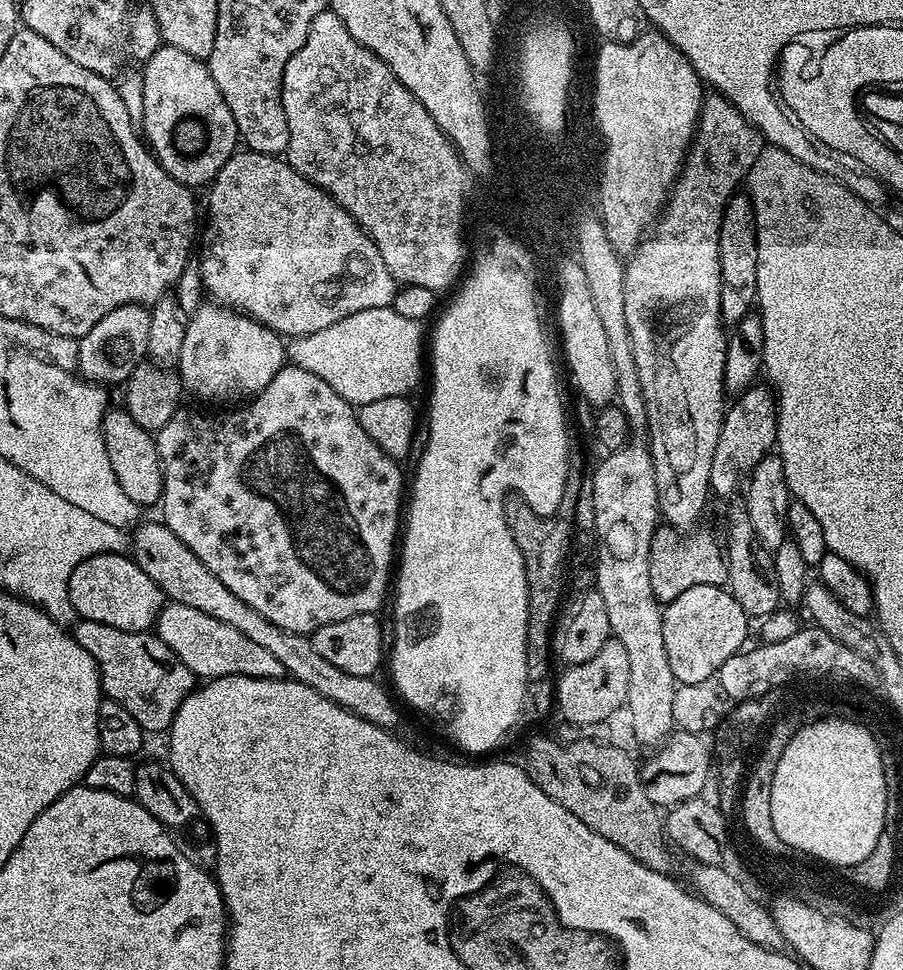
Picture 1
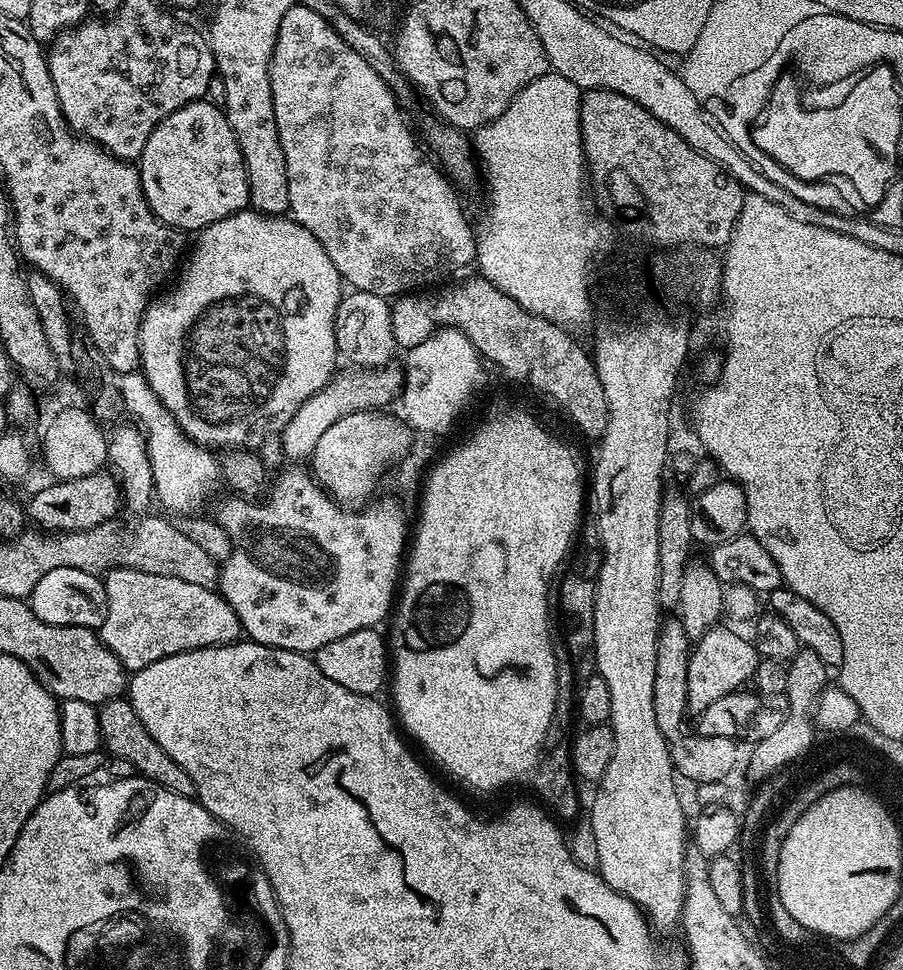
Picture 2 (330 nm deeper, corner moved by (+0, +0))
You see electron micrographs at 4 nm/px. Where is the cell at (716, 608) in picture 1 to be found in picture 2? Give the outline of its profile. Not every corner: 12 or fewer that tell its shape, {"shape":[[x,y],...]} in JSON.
{"shape":[[735,627],[695,641],[689,713],[741,691],[756,674],[755,643]]}

